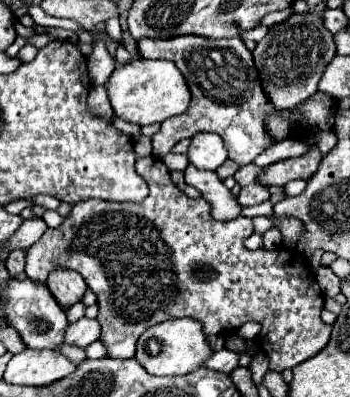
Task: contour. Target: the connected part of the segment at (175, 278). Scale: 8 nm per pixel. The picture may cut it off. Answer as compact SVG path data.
M153 155L137 159L135 171L149 185L149 197L143 203L79 201L63 223L57 229L47 229L25 255L27 277L33 281L45 281L57 267L73 269L83 275L87 287L99 301L97 321L101 325L101 341L109 357L135 357L137 339L143 331L185 315L203 321L207 335L237 331L237 327L247 321L261 323L261 347L269 355L269 367L273 371L291 369L319 353L329 343L331 325L321 321L323 293L315 275L307 271L305 255L299 257L289 249L249 251L243 243L253 233L251 219L239 217L225 223L215 221L211 217L211 205L203 197L189 199L181 189L177 189L165 163Z

